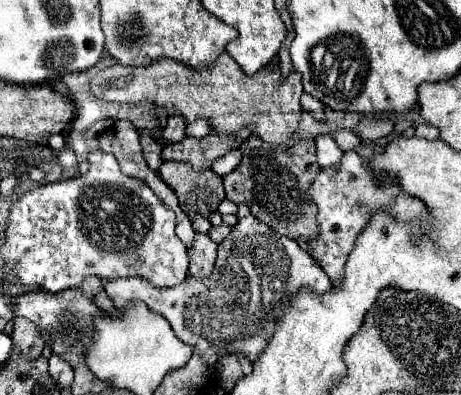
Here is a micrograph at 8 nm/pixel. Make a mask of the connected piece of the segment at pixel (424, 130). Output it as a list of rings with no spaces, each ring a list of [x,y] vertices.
[[[419,124],[415,128],[415,136],[427,138],[427,140],[435,140],[435,138],[439,138],[439,130],[435,126],[431,126],[431,124]]]

